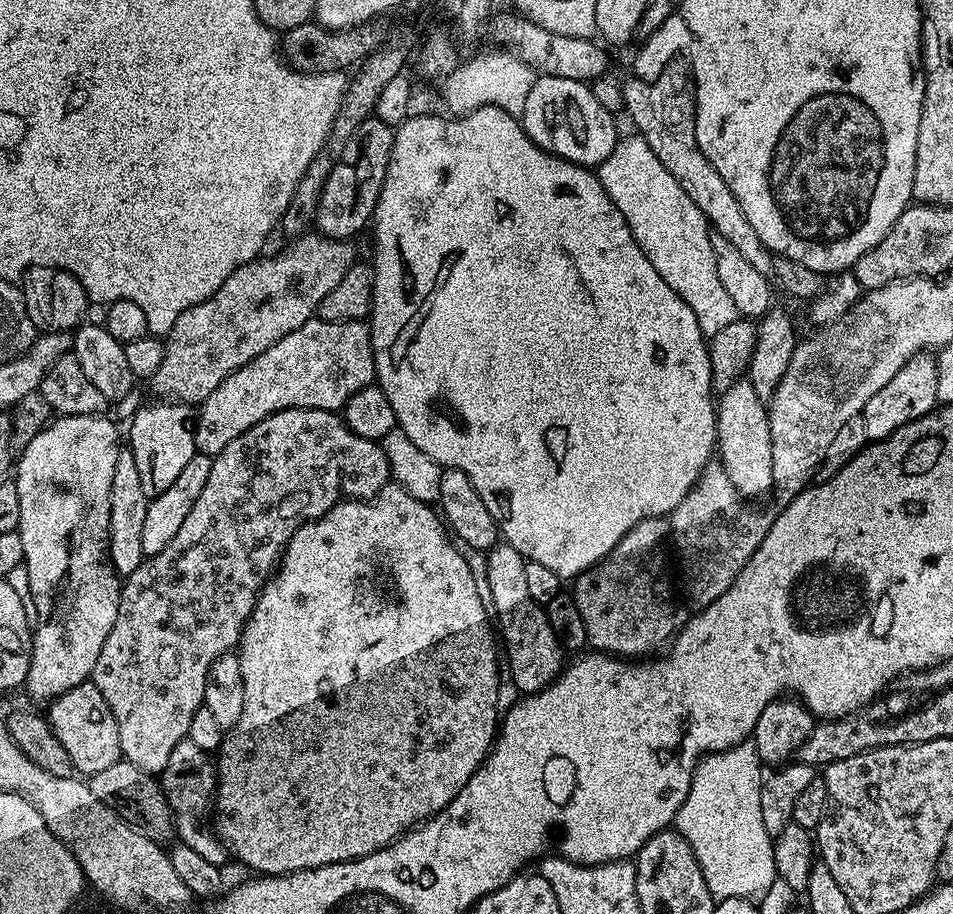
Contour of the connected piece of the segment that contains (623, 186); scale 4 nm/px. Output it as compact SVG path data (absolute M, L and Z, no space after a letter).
M639 134L617 139L614 150L598 165L598 175L606 194L618 206L630 234L662 274L666 286L694 310L698 326L705 338L718 334L718 330L730 326L730 322L741 319L733 300L726 294L718 278L718 266L714 266L713 233L702 210L691 201L678 179L666 170L650 146Z

